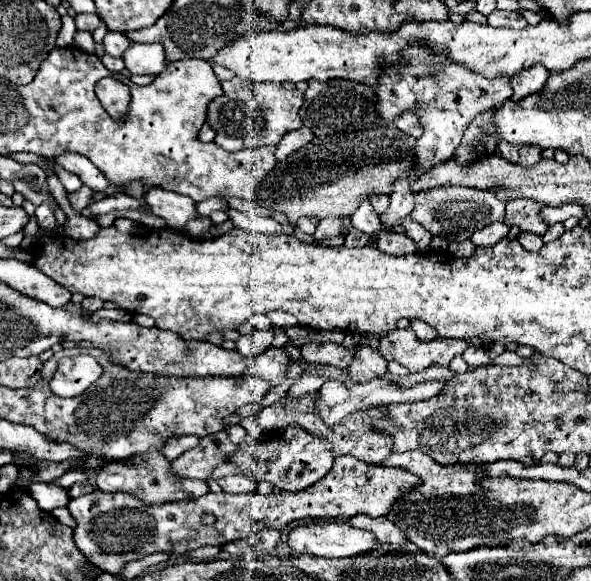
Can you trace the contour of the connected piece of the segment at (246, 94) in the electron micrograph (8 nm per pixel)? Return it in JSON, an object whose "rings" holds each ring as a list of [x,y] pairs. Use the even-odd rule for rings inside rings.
{"rings":[[[234,76],[232,80],[222,82],[224,94],[214,98],[208,104],[206,122],[216,130],[214,142],[228,152],[236,152],[242,148],[256,148],[256,146],[276,146],[280,138],[302,126],[300,108],[304,104],[304,94],[298,90],[286,90],[278,82],[250,82]],[[216,112],[216,116],[212,116]]]}

